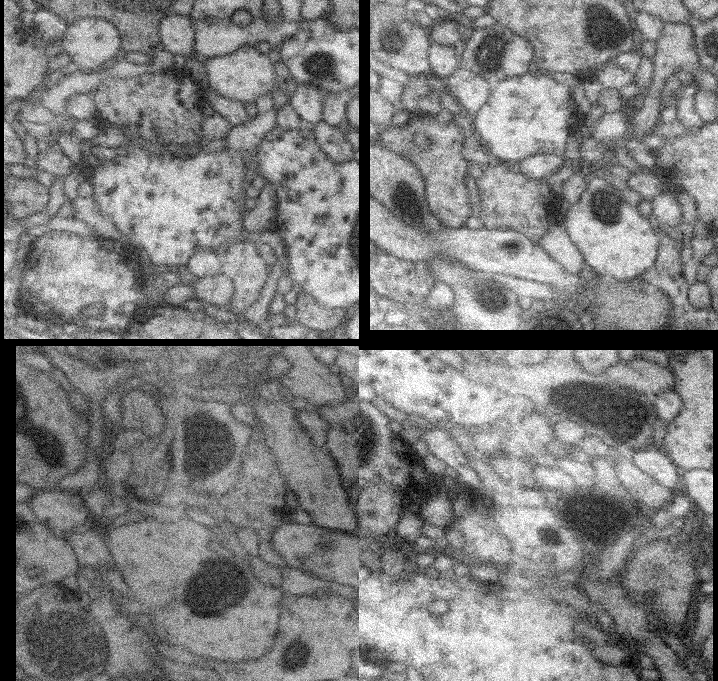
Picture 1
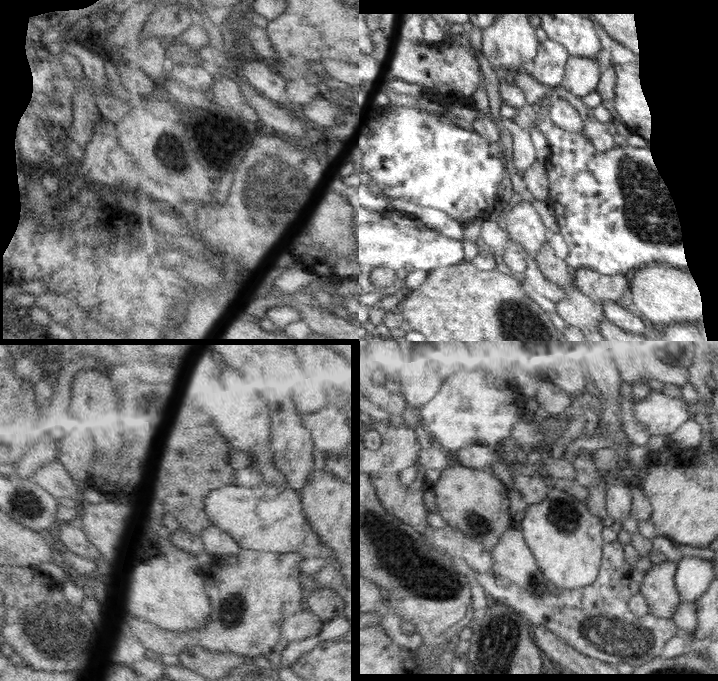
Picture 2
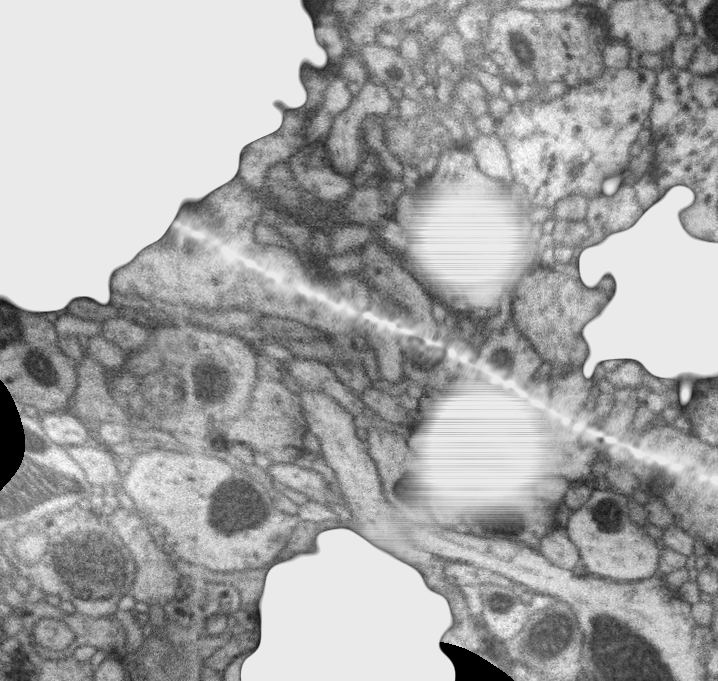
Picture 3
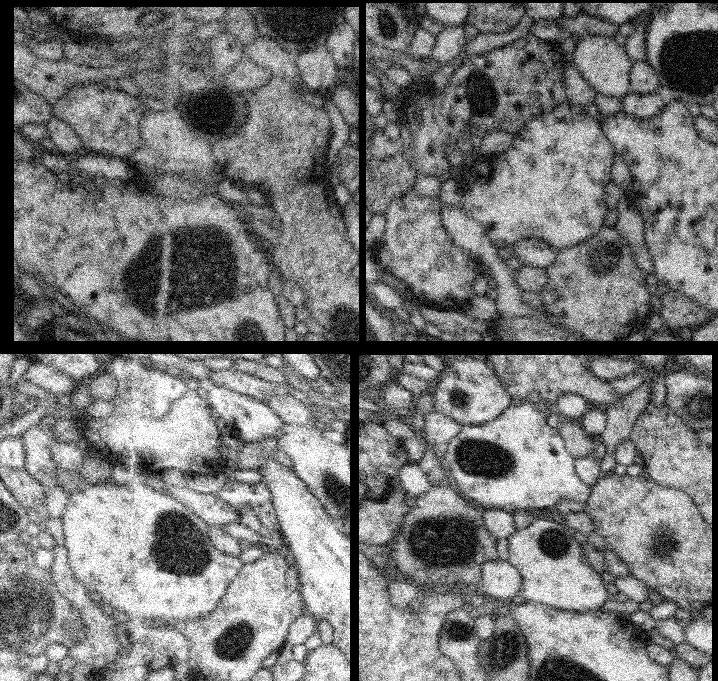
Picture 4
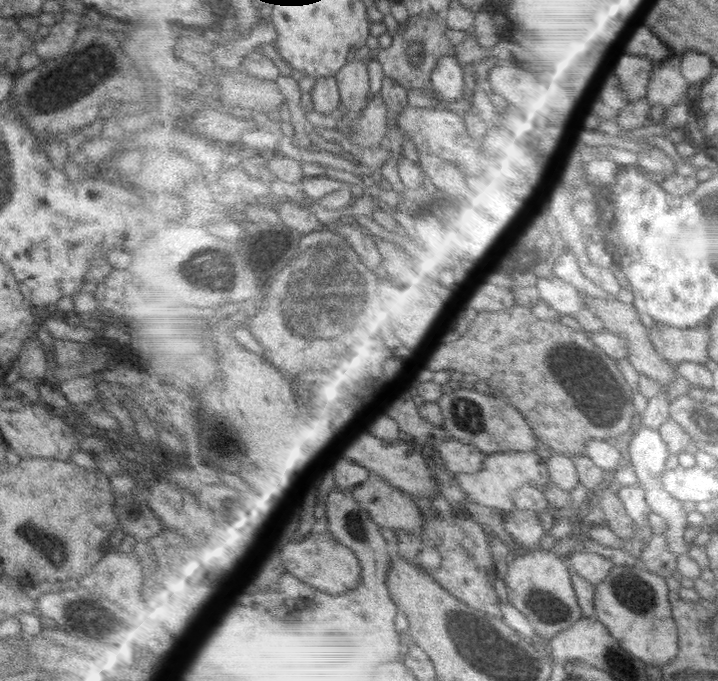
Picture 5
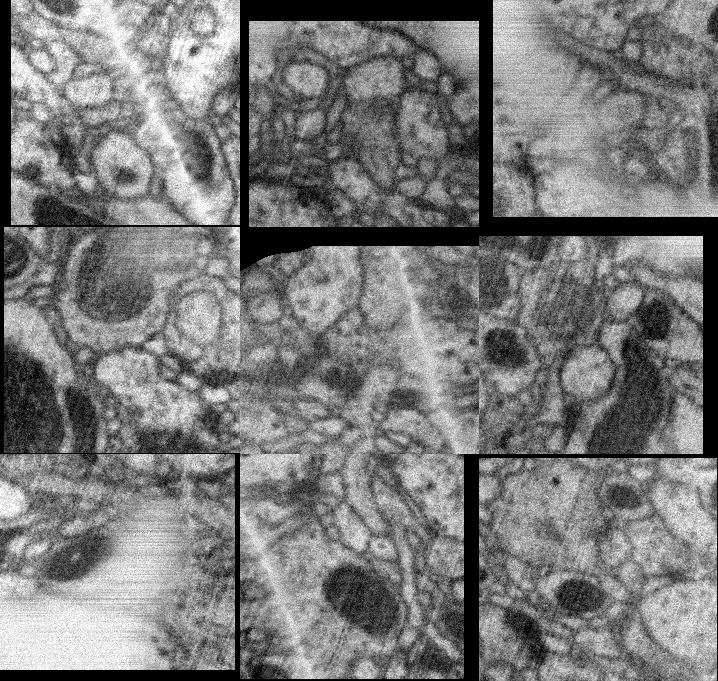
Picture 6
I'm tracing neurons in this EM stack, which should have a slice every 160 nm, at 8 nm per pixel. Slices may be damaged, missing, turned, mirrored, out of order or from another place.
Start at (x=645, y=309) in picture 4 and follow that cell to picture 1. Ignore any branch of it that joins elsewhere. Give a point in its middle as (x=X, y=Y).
(x=243, y=263)

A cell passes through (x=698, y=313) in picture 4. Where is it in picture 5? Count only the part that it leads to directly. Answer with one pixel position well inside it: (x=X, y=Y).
(x=678, y=346)

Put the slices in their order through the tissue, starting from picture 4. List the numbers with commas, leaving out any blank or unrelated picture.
4, 3, 1, 2, 5, 6

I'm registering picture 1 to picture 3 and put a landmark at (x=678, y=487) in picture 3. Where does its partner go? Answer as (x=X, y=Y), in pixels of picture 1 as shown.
(x=671, y=172)

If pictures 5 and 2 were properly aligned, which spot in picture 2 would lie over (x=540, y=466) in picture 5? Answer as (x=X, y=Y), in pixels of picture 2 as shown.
(x=493, y=391)

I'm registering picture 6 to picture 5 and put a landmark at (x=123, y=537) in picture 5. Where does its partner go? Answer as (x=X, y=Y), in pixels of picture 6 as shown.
(x=618, y=522)

